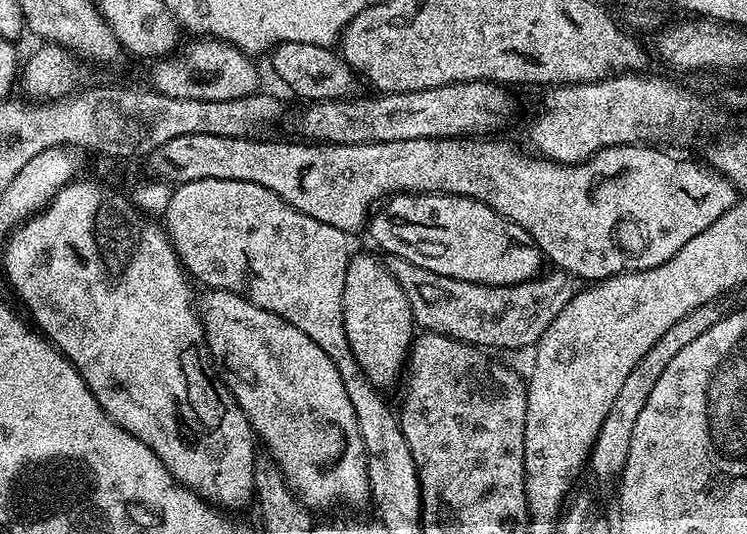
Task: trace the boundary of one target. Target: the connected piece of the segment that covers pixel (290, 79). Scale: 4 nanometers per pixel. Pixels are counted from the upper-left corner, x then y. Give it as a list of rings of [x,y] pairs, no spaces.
[[[282,42],[271,49],[272,68],[276,76],[304,102],[317,100],[351,100],[361,95],[362,81],[344,61],[339,51],[314,46],[310,42]]]

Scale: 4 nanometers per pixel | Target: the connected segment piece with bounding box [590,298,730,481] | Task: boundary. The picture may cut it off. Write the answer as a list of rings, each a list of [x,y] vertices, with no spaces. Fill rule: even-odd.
[[[724,298],[711,300],[698,306],[698,310],[690,310],[690,314],[686,314],[686,318],[674,322],[674,326],[670,326],[670,330],[666,330],[666,334],[662,334],[662,338],[658,338],[658,342],[654,342],[654,346],[650,346],[650,350],[646,350],[642,362],[638,362],[638,366],[634,366],[634,370],[630,370],[625,384],[622,385],[622,391],[618,394],[618,398],[614,398],[614,406],[610,406],[610,414],[606,414],[606,422],[602,422],[602,430],[598,430],[598,438],[592,447],[590,472],[592,468],[593,474],[598,479],[615,481],[624,471],[626,458],[630,454],[630,438],[634,434],[635,424],[638,423],[638,414],[642,414],[642,406],[646,406],[646,398],[650,398],[650,393],[658,383],[662,370],[666,370],[666,366],[670,366],[671,360],[686,346],[690,346],[690,342],[694,342],[694,338],[706,334],[706,330],[710,330],[710,326],[714,326],[723,316],[728,315],[730,305],[726,301],[727,299]]]

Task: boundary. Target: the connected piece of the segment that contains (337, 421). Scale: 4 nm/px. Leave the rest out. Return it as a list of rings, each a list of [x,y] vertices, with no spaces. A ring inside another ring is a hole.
[[[213,288],[203,294],[205,296],[198,300],[198,311],[212,362],[246,414],[253,433],[262,441],[263,447],[264,444],[268,447],[265,448],[267,455],[282,470],[292,493],[309,510],[328,508],[331,504],[367,505],[370,482],[362,434],[358,434],[358,420],[354,418],[354,408],[350,406],[338,366],[330,362],[326,350],[322,350],[314,338],[302,334],[298,326],[270,310],[262,310],[262,306],[250,302],[239,292]]]

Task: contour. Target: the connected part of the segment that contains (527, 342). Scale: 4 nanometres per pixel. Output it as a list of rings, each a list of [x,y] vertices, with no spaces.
[[[388,256],[390,274],[402,286],[412,307],[412,318],[417,329],[452,336],[463,344],[481,350],[488,348],[531,349],[546,334],[546,326],[562,314],[562,306],[570,302],[578,291],[573,277],[559,270],[545,271],[521,284],[475,284],[414,266],[397,256]]]

